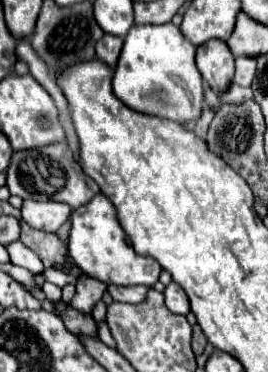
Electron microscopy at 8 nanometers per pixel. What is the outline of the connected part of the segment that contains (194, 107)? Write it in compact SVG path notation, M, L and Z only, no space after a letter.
M173 23L131 27L115 67L113 93L137 113L169 119L181 125L199 119L203 111L205 83L195 67L195 47L183 39L179 27Z

